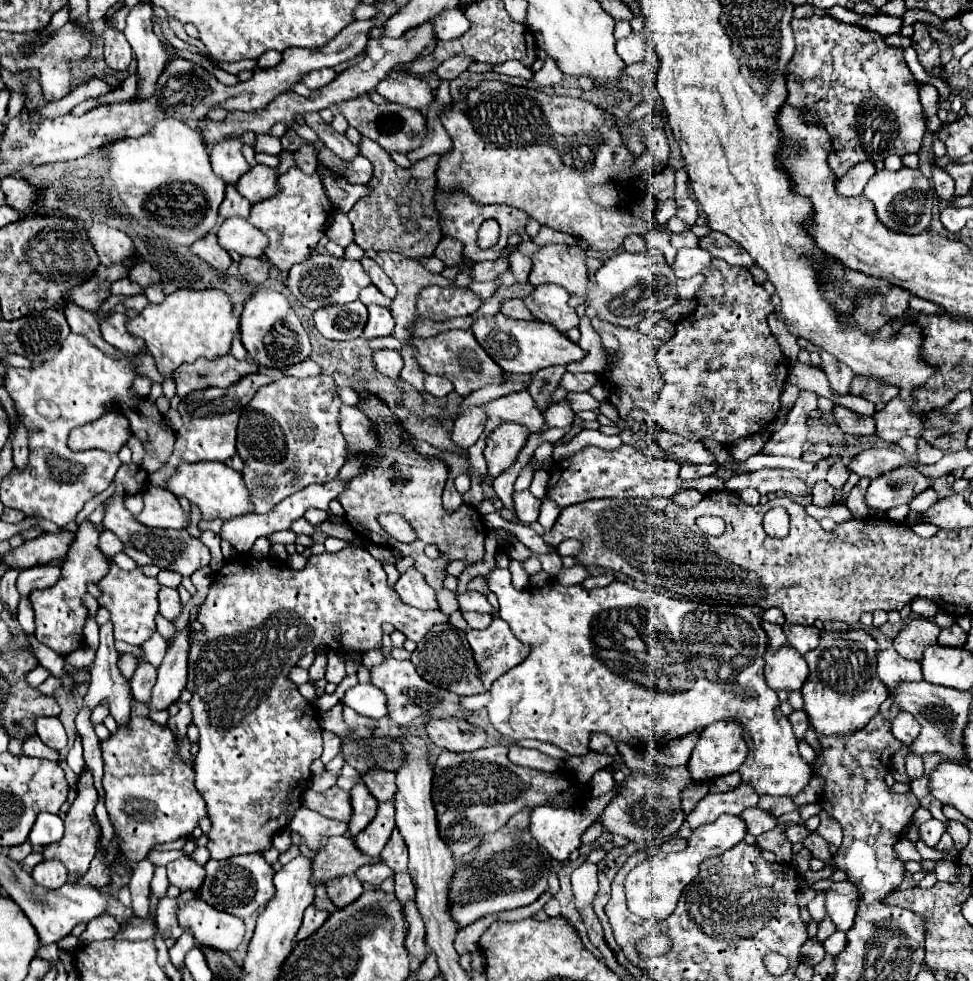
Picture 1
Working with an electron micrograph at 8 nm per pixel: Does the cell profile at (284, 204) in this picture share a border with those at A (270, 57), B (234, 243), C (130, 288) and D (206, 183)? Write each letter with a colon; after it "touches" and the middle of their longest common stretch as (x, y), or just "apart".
A: apart
B: touches (262, 230)
C: apart
D: apart

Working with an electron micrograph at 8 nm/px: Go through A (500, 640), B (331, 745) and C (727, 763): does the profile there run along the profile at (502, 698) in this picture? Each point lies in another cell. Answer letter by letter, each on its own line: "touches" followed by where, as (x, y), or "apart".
A: touches (520, 640)
B: apart
C: touches (742, 734)

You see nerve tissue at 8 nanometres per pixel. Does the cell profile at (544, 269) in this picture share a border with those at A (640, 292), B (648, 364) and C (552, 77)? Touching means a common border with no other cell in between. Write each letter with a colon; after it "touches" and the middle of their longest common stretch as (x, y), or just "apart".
A: touches (586, 288)
B: apart
C: apart

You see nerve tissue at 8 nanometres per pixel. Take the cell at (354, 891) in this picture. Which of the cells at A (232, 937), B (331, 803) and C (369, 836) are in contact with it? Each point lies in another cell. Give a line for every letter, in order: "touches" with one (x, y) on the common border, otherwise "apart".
A: apart
B: apart
C: apart

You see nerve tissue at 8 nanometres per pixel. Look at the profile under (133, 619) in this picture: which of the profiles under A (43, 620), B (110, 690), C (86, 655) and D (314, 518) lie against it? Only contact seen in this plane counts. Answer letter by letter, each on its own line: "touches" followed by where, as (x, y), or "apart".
A: touches (106, 573)
B: touches (113, 629)
C: apart
D: apart

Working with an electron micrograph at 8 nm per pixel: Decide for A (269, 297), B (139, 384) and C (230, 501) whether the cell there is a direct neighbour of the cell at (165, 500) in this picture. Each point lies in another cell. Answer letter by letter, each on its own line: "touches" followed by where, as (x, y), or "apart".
A: apart
B: apart
C: touches (171, 491)

